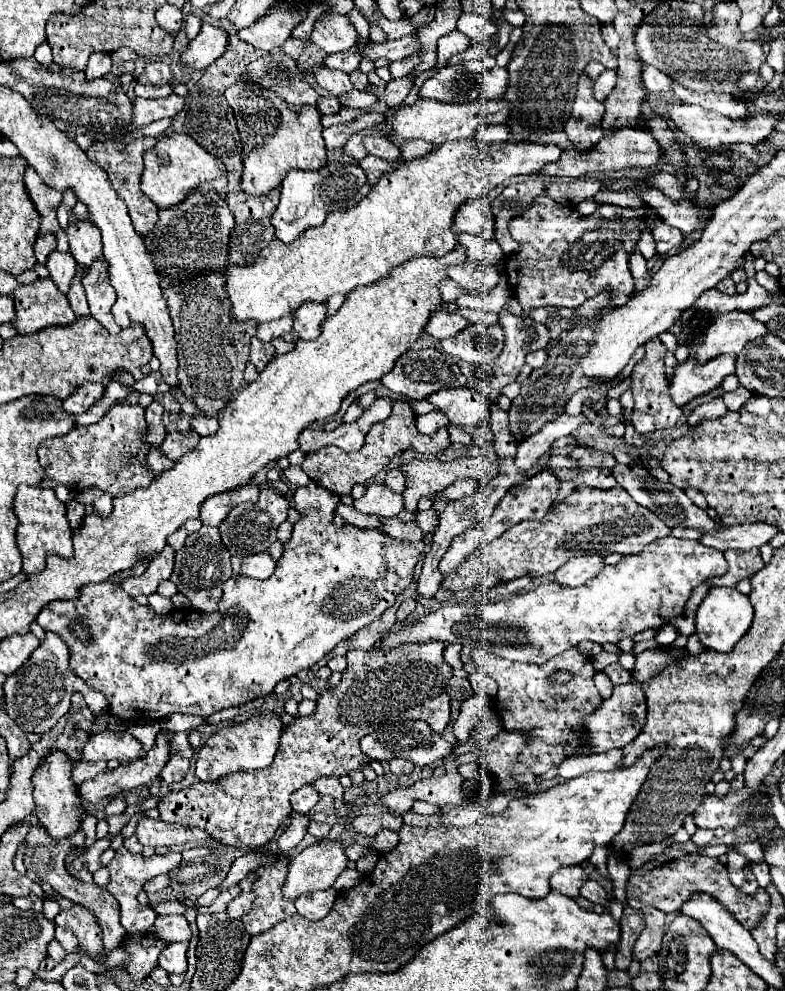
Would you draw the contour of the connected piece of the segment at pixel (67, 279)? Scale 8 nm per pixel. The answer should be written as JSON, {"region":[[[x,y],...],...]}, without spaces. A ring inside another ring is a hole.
{"region":[[[53,252],[47,260],[47,270],[49,270],[49,276],[51,280],[55,282],[55,286],[59,288],[59,292],[67,294],[69,286],[71,286],[71,280],[75,278],[77,270],[75,270],[75,260],[71,258],[69,252]]]}

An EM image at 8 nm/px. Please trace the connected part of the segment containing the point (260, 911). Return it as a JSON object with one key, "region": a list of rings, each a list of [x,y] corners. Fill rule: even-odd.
{"region":[[[291,856],[283,858],[281,862],[277,862],[273,866],[265,866],[265,868],[257,870],[259,880],[253,884],[255,902],[253,902],[251,912],[241,918],[245,930],[251,936],[267,932],[277,922],[295,914],[295,906],[291,902],[287,902],[279,892],[283,878],[287,876],[289,862],[291,862]]]}

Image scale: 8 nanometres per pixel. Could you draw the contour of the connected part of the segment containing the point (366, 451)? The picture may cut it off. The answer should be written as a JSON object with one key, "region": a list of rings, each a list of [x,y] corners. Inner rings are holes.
{"region":[[[397,400],[393,404],[393,412],[387,420],[377,422],[371,426],[371,430],[367,432],[367,440],[365,446],[357,452],[343,452],[337,446],[325,446],[319,452],[311,452],[305,456],[301,468],[307,472],[307,476],[319,484],[321,488],[333,492],[333,494],[351,494],[351,488],[355,484],[367,484],[375,474],[379,474],[381,470],[387,468],[387,464],[391,462],[391,458],[403,450],[413,450],[413,452],[421,452],[421,454],[441,454],[451,446],[447,428],[441,428],[439,432],[435,432],[433,436],[425,436],[417,430],[415,426],[415,414],[409,406],[409,402],[405,400]]]}

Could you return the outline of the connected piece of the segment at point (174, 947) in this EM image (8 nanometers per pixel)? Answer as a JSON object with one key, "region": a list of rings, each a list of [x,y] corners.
{"region":[[[171,942],[159,956],[159,966],[169,974],[183,974],[187,970],[187,942]]]}

